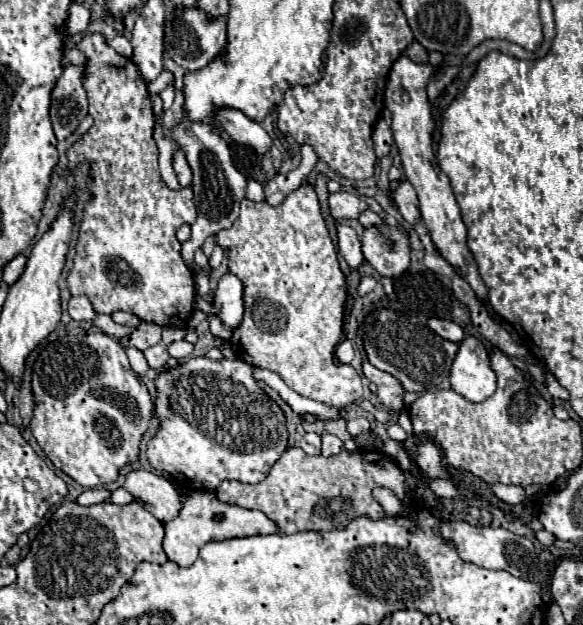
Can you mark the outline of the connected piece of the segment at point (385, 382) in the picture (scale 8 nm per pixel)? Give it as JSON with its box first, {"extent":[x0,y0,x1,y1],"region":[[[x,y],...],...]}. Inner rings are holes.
{"extent":[362,361,404,411],"region":[[[368,361],[362,363],[362,373],[364,373],[364,377],[366,377],[370,383],[376,383],[376,387],[378,387],[378,399],[380,399],[380,403],[382,403],[384,407],[396,409],[396,411],[400,411],[400,409],[404,407],[402,397],[400,397],[400,395],[402,395],[402,385],[400,385],[400,381],[396,381],[390,373],[384,373],[384,371],[376,369],[376,367],[370,365]]]}

